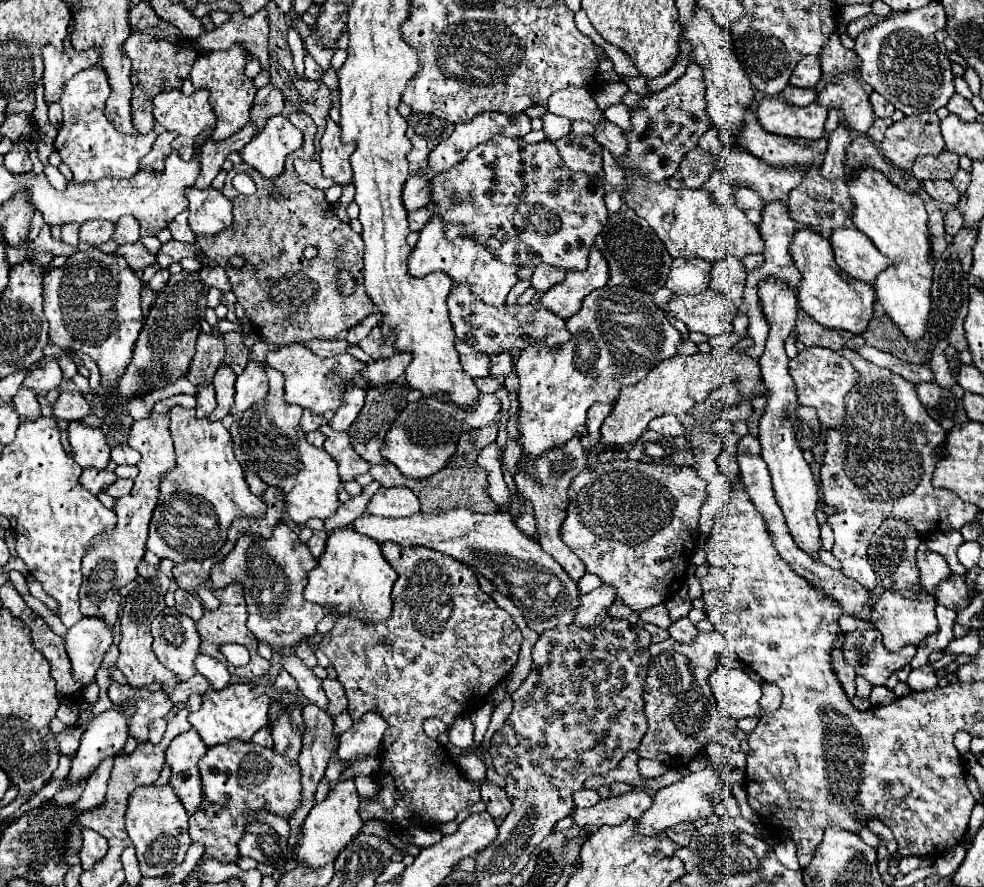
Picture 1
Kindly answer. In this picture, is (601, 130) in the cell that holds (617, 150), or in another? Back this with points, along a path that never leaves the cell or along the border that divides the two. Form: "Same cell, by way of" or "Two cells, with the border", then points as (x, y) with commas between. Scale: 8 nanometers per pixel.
Same cell, by way of (605, 141)

